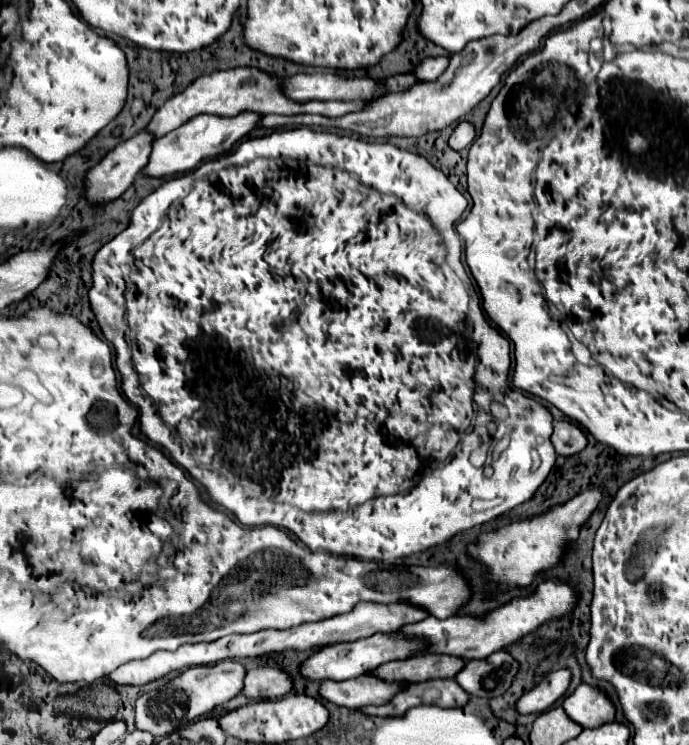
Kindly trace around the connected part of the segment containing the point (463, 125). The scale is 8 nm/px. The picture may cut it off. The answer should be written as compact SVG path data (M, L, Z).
M460 121L456 125L456 129L452 131L452 135L450 135L450 147L456 149L456 151L460 151L460 149L468 147L474 141L474 137L476 137L474 125L470 121Z

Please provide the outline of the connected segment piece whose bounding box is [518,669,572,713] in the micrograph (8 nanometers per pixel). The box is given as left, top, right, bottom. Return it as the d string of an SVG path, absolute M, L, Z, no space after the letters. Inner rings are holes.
M558 669L558 671L548 673L536 685L536 689L532 689L520 697L518 711L520 713L542 713L542 711L550 709L566 693L570 681L572 681L570 669Z

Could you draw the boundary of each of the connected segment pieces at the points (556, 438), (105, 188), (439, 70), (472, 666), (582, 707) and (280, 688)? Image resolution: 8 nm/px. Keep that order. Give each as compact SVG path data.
M556 421L554 423L554 433L552 433L552 445L558 455L576 455L580 453L586 445L586 433L572 421Z
M142 129L138 131L134 137L118 143L94 169L90 169L88 177L86 177L86 197L94 203L102 203L102 201L114 201L118 199L136 179L136 173L148 165L148 157L152 153L152 145L154 145L156 137L152 131Z
M426 57L420 65L412 69L412 75L418 83L430 83L436 81L436 77L440 77L448 69L448 63L450 57Z
M496 651L486 659L466 661L466 667L456 675L456 681L470 695L492 699L510 689L518 669L518 661L508 651Z
M580 683L578 689L562 703L566 713L584 729L600 727L616 717L616 707L604 689Z
M264 665L250 667L248 677L244 679L244 695L254 699L274 699L284 697L292 691L294 683L290 673L284 667Z

